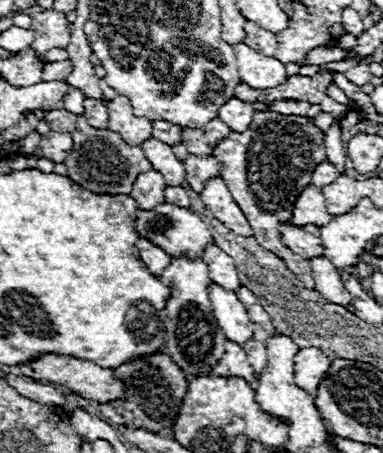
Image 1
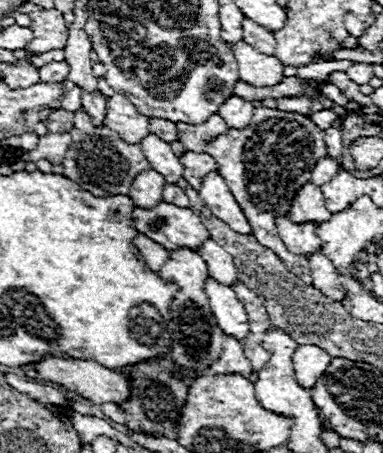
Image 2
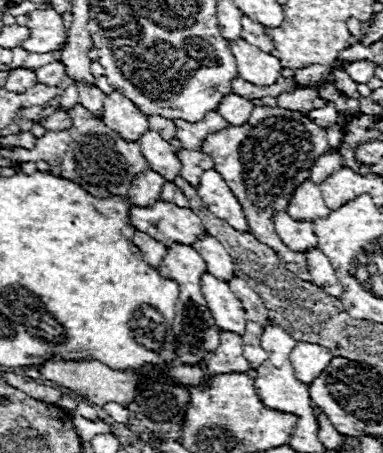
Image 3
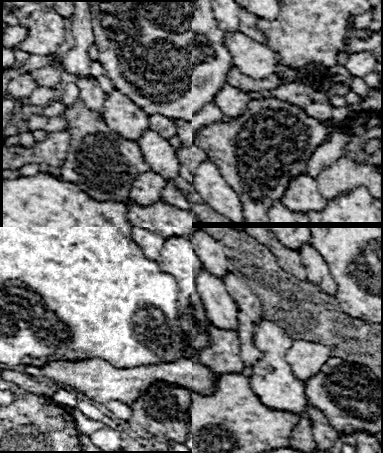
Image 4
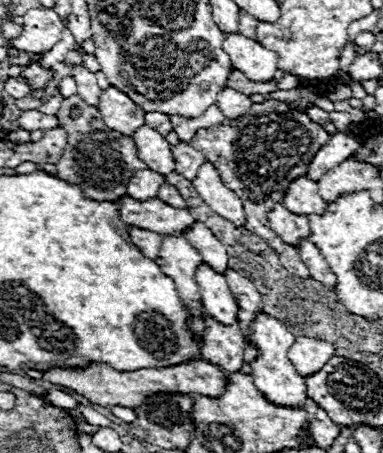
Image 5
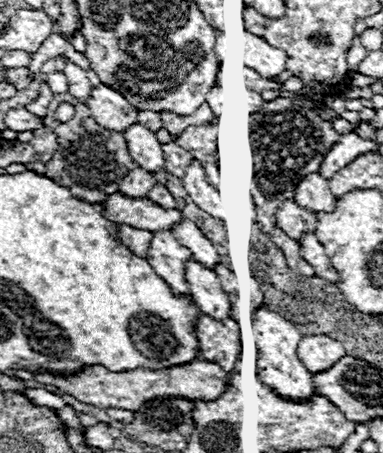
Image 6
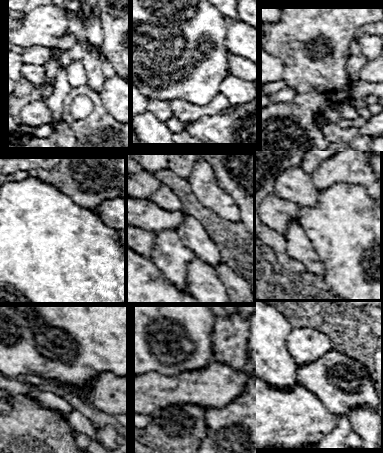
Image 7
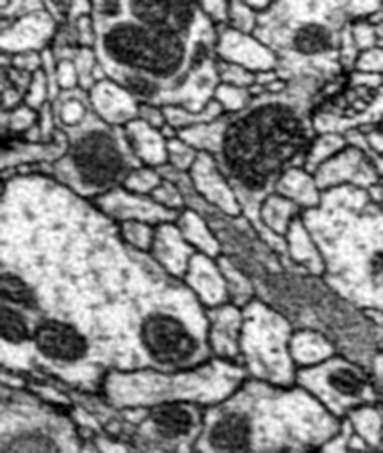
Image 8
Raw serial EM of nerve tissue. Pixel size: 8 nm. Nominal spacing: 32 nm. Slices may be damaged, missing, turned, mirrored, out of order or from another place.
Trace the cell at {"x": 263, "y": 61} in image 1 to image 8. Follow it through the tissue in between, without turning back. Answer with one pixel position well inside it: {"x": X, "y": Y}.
{"x": 233, "y": 45}

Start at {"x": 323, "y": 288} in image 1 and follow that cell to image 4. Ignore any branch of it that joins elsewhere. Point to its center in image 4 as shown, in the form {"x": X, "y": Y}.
{"x": 318, "y": 273}

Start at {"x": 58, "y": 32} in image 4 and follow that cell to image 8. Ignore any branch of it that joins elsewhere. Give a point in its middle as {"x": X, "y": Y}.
{"x": 29, "y": 33}

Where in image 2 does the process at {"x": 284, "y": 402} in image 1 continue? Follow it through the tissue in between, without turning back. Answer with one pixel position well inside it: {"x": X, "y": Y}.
{"x": 276, "y": 387}

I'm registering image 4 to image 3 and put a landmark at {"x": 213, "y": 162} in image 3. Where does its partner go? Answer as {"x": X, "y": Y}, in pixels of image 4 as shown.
{"x": 211, "y": 157}

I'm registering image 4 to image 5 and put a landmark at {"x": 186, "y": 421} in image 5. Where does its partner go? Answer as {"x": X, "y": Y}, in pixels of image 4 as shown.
{"x": 186, "y": 418}

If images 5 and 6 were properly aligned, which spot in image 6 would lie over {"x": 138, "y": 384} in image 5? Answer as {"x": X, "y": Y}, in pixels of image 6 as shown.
{"x": 132, "y": 384}

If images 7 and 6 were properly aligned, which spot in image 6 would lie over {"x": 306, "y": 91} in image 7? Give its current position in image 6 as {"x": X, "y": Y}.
{"x": 309, "y": 82}

